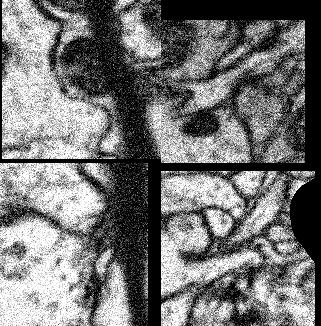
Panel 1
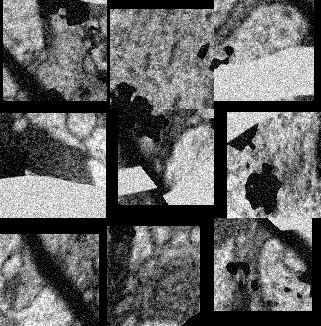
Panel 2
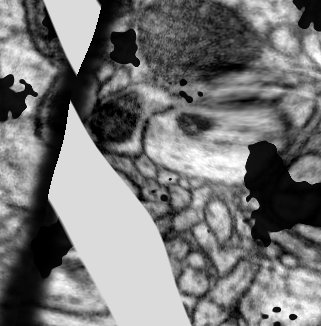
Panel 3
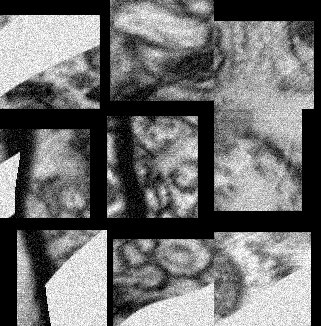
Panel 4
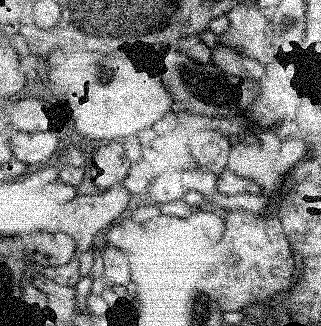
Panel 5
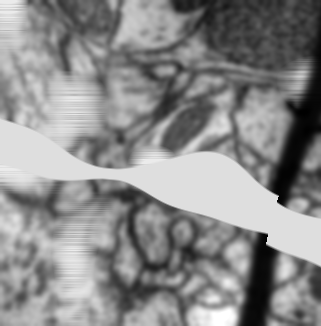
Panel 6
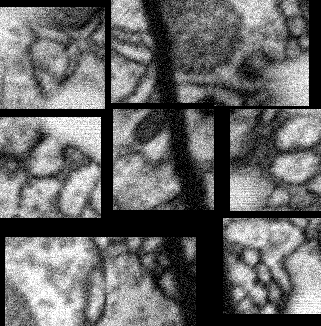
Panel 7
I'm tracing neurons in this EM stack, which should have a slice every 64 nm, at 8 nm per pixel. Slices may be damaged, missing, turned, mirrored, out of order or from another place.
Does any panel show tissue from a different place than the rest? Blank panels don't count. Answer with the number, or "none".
2

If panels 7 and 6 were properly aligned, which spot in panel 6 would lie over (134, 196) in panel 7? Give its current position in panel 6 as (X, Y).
(149, 249)

